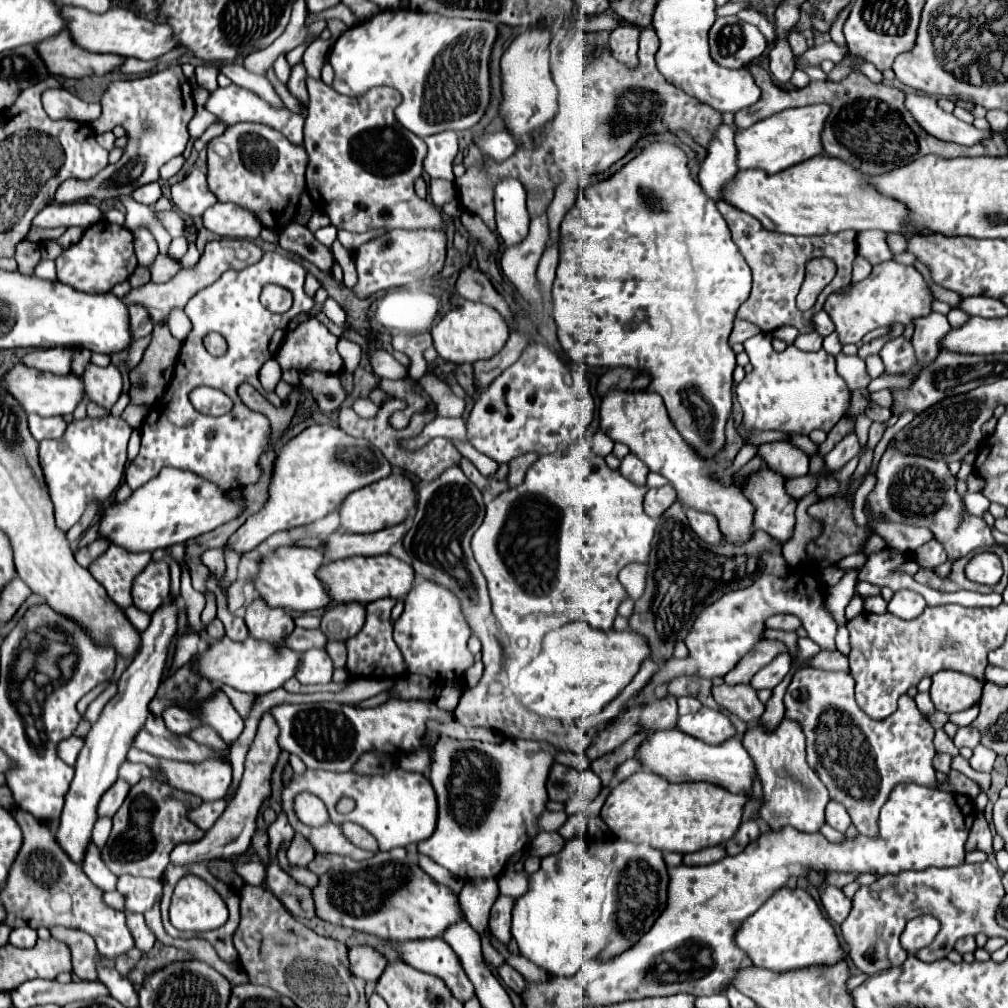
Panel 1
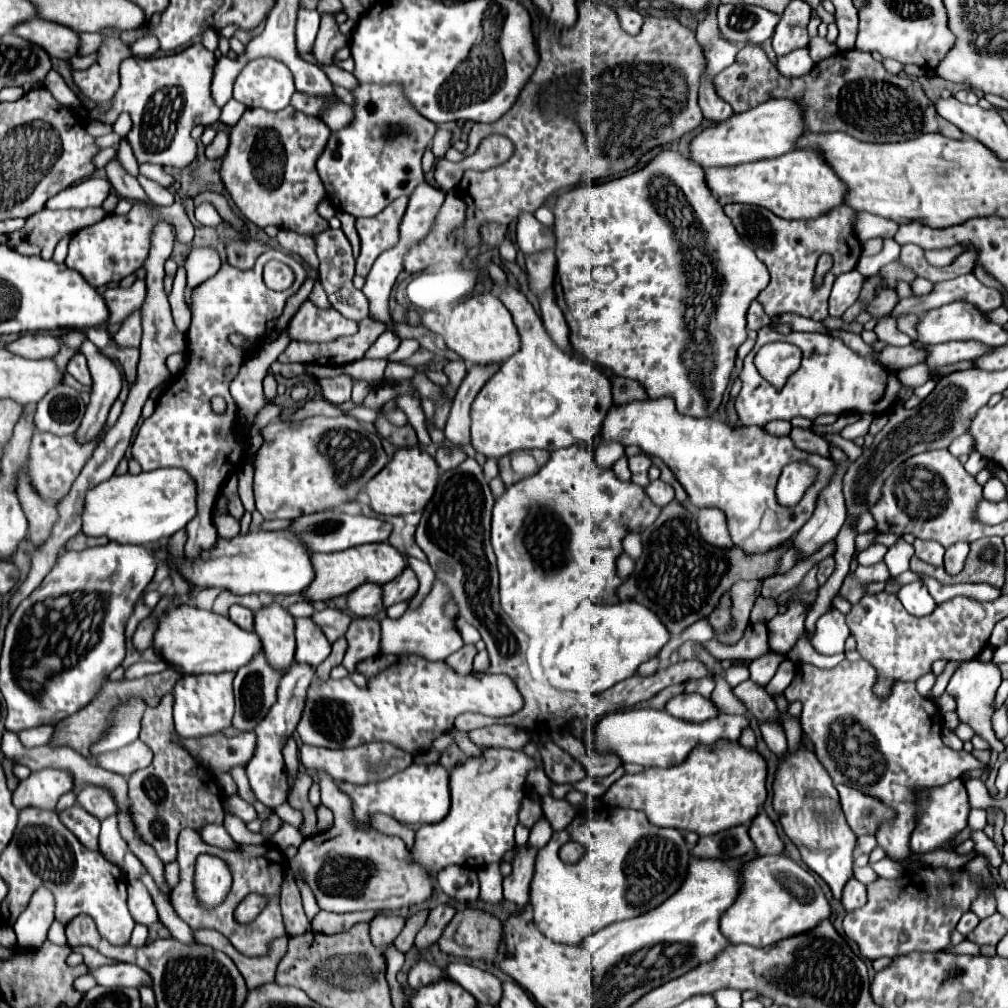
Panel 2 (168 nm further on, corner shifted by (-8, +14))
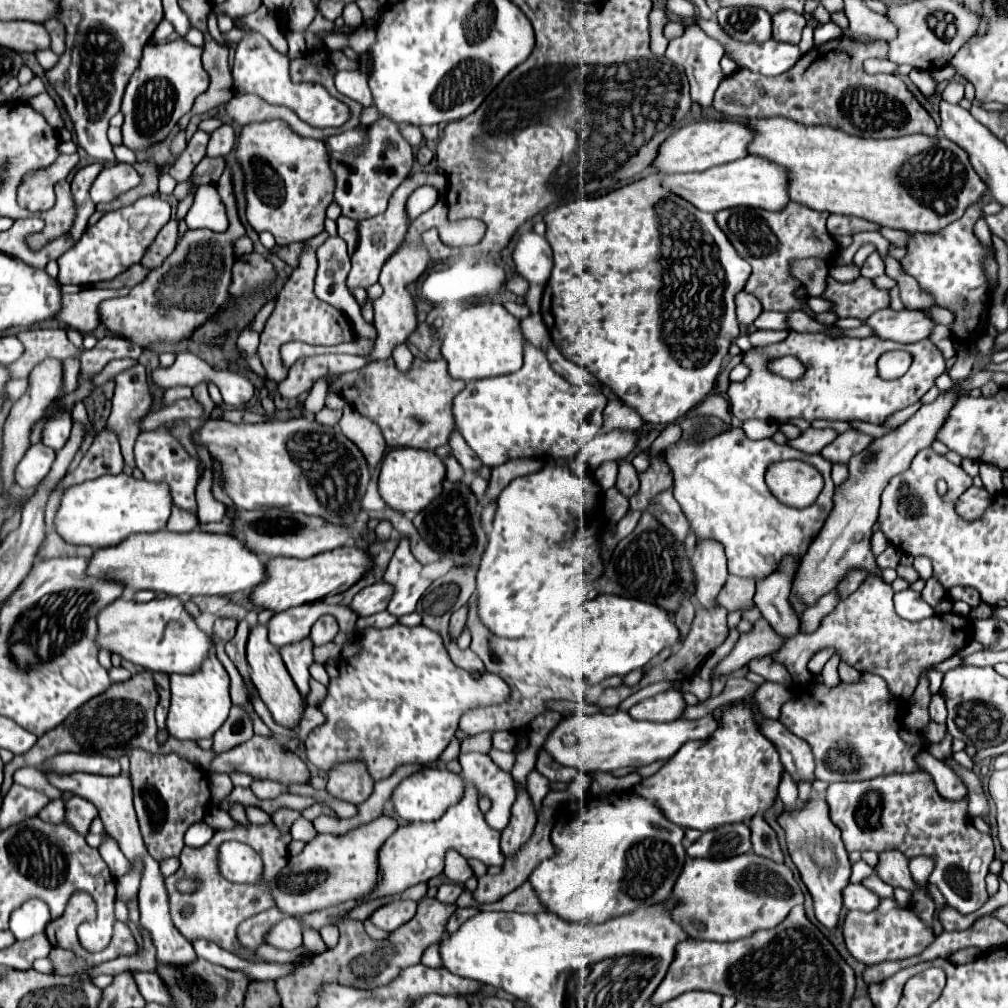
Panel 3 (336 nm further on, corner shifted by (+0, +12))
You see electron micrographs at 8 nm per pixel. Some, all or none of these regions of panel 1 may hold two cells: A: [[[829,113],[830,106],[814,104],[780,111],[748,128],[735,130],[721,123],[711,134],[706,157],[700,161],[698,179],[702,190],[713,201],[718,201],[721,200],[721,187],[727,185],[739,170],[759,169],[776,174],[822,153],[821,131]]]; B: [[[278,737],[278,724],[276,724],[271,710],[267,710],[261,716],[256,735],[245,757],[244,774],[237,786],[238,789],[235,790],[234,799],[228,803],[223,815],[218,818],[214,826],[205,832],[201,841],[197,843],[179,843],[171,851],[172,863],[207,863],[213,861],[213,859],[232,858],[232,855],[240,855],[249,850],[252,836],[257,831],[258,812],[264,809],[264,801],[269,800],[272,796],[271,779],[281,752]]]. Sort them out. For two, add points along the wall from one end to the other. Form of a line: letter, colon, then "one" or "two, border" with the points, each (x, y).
A: two, border (735, 130), (733, 137), (736, 149), (735, 164), (739, 169)
B: one

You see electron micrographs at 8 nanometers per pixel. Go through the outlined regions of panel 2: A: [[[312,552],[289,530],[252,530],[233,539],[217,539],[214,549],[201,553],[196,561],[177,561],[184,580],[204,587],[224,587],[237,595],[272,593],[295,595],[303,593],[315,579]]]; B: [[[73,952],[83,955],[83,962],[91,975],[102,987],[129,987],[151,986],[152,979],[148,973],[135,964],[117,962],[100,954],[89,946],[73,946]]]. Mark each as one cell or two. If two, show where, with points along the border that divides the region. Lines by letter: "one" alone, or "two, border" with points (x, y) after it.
A: one
B: two, border (117, 962), (101, 964), (89, 970)

